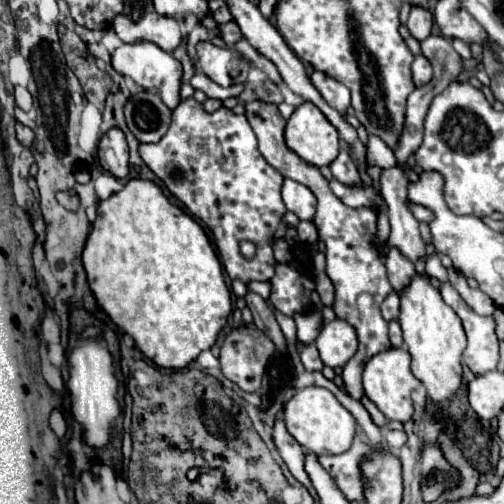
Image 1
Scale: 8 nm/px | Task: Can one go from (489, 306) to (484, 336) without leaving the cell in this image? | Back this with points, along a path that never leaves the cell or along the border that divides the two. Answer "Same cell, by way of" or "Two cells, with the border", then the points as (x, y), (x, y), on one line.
Two cells, with the border (449, 280), (457, 290), (457, 293), (463, 297), (473, 311), (476, 311), (479, 315), (493, 316)

